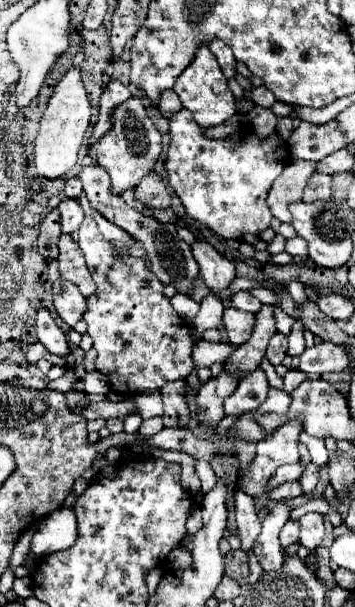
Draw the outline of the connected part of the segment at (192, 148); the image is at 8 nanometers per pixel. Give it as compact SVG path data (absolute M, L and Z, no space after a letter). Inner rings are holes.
M186 107L172 113L168 125L170 147L164 169L186 213L224 239L242 239L244 235L260 235L266 231L274 219L266 203L268 191L290 163L290 151L282 137L272 133L260 139L252 129L243 127L224 139L210 139Z

